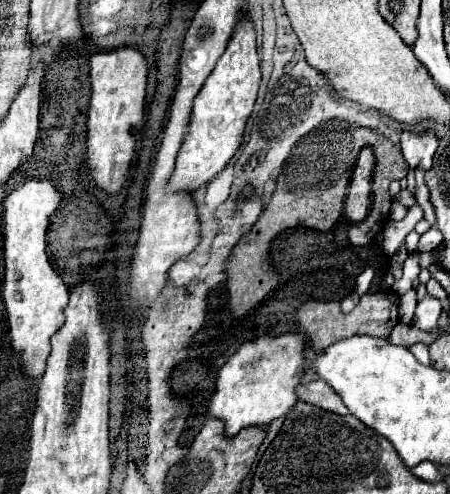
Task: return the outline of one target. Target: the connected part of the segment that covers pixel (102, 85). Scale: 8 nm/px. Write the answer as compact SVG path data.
M135 47L97 51L89 59L91 101L87 111L87 169L95 189L117 195L129 177L135 157L137 129L143 127L149 65Z

